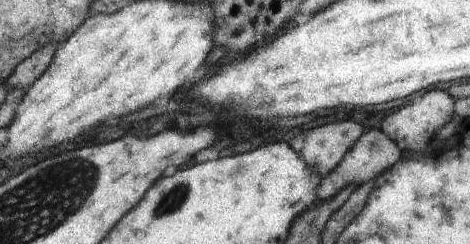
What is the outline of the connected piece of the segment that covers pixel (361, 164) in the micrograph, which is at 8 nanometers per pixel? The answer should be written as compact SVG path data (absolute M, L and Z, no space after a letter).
M369 130L361 135L352 146L351 151L344 156L339 167L325 175L320 184L320 198L329 201L335 195L347 188L349 185L361 185L374 181L377 176L387 169L395 166L398 160L403 156L400 148L394 140L391 140L384 132L379 130Z

